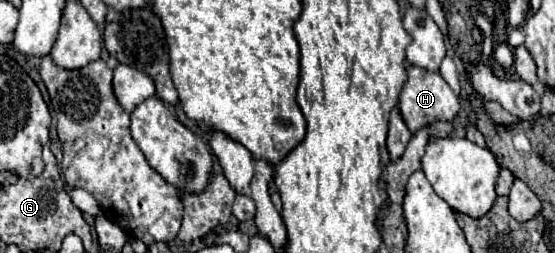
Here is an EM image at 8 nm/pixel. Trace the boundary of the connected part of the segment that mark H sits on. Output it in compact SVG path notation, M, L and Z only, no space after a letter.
M408 67L408 81L400 93L400 115L410 129L410 133L416 133L424 125L436 123L436 121L452 121L460 109L456 93L450 89L450 85L442 79L438 71L430 73L420 67Z

